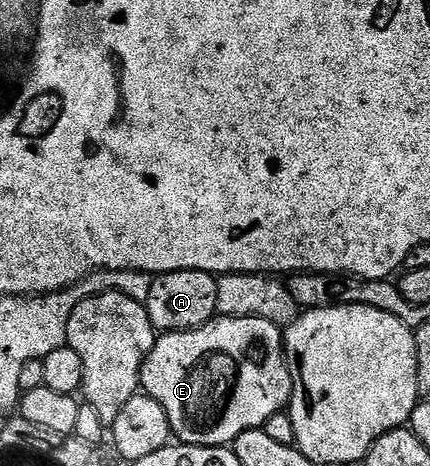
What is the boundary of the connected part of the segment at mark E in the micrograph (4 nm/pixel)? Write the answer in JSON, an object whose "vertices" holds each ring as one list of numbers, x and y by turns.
{"vertices":[[221,316,205,322,203,326,197,326,195,330,172,330,163,333,161,336,155,337,152,352,148,352,148,356,142,365,141,389,148,396,152,396,152,400,156,400,156,404,160,404,160,408,164,408,165,414,168,415,170,433,181,445,229,447,244,432,263,429,267,425,266,421,269,418,276,417,281,410,283,413,290,405,290,397,294,391,294,376,291,374,290,366,286,362,286,349,282,347,283,333,283,327,272,324,268,320,260,320,259,318,223,318]]}

